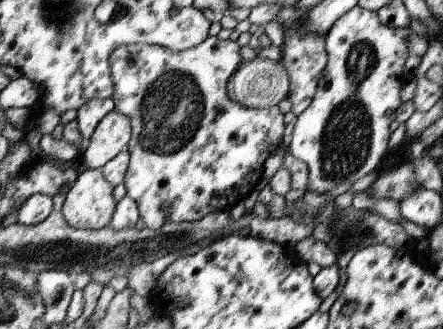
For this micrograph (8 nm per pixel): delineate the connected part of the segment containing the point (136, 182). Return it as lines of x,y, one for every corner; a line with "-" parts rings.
206,38
205,42
198,44
194,49
174,51
161,45
121,45
111,55
112,78
114,93
112,100
116,104
119,114
125,115
132,124
132,138
129,142
127,152
129,155
129,166
123,181
126,195
132,198
138,206
139,218
144,221
148,229
159,230
170,220
174,223
187,221
198,221
215,211
230,212
232,206
244,200
248,194
255,191
255,186
264,177
264,166
266,160
274,154
282,143
284,134
284,116
280,113
278,106
270,109
254,109
242,107
228,97
228,80
236,73
236,68
242,63
240,58
240,46
232,40
220,40
220,38

